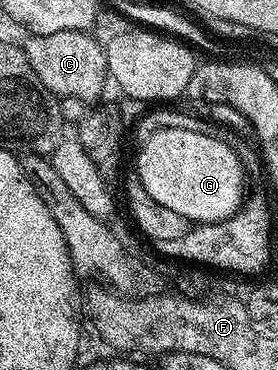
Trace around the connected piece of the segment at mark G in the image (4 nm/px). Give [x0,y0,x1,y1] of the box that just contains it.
[136,130,247,225]

